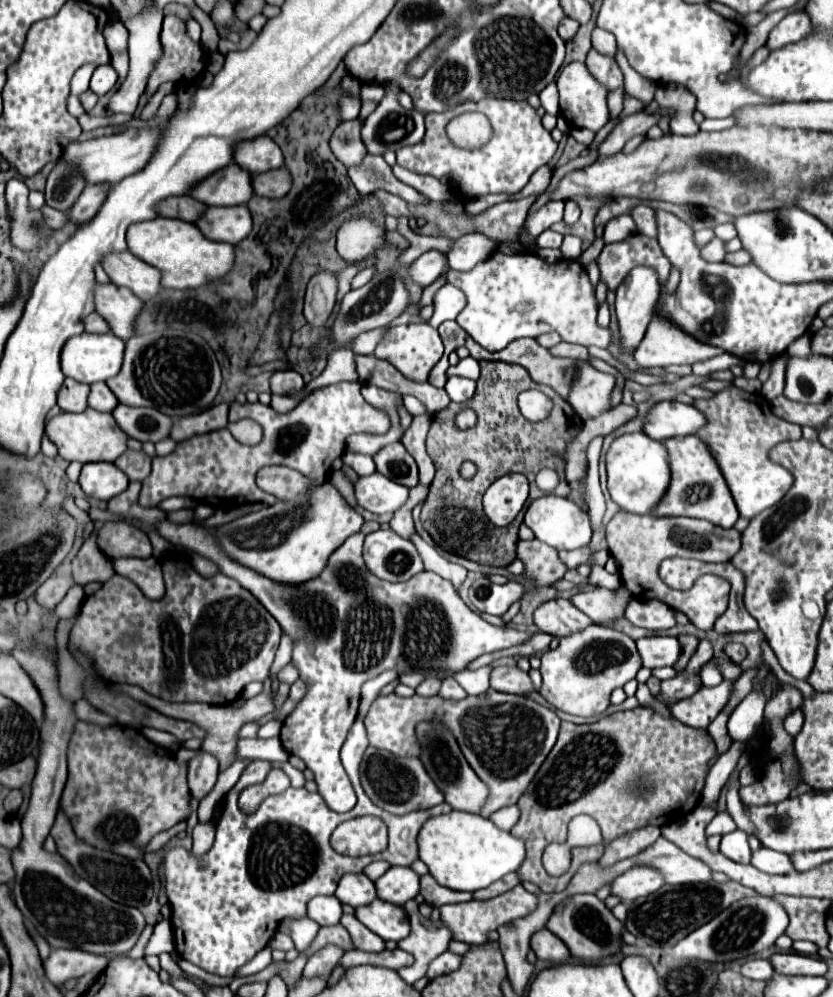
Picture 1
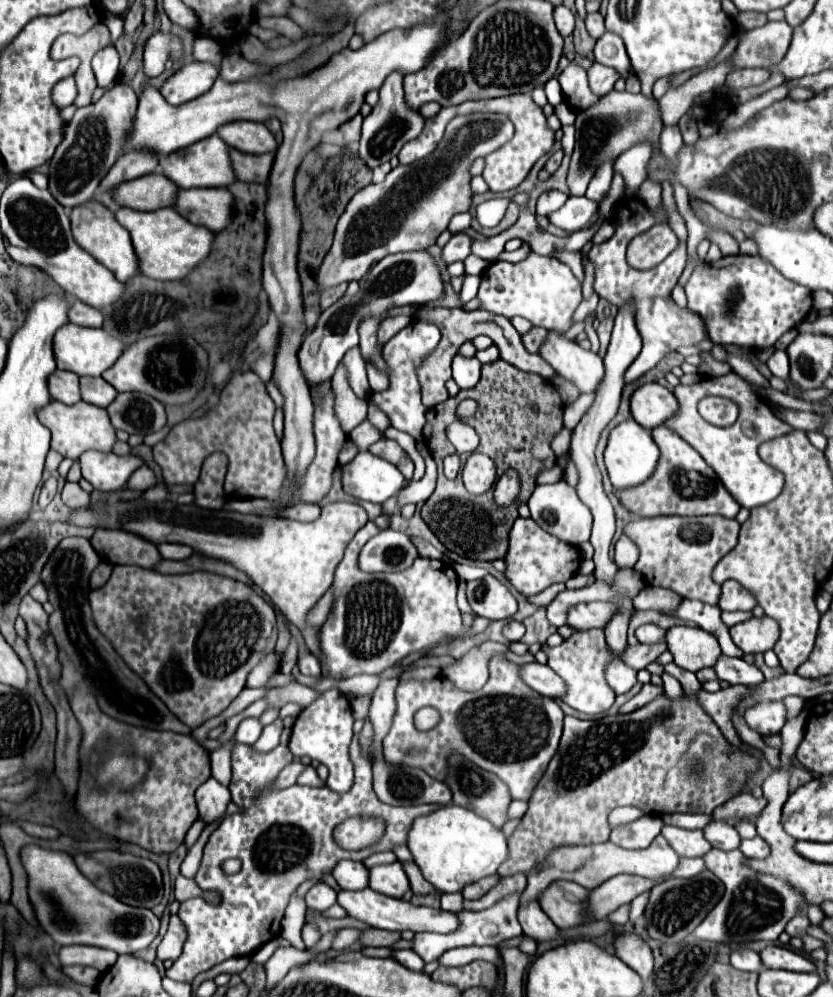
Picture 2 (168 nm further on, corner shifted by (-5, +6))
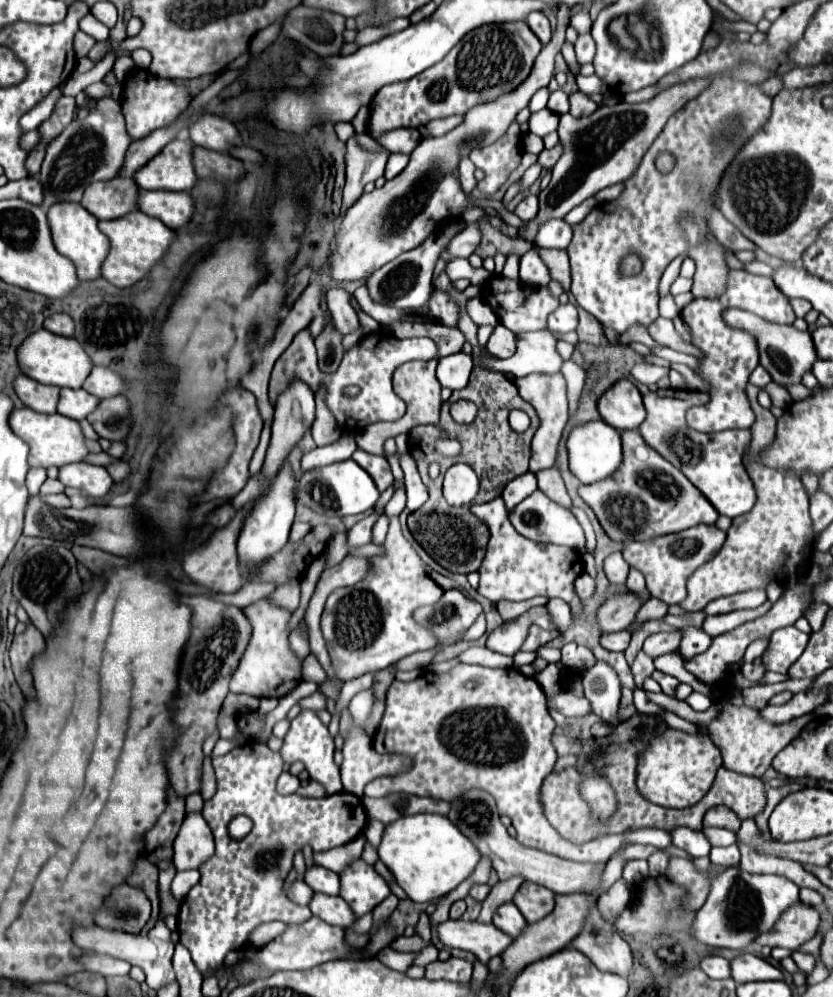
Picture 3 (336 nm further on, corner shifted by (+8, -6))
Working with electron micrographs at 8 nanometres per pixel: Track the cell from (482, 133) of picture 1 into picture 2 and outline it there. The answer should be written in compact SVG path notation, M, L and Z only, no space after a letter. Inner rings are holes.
M475 112L469 116L457 116L447 124L445 136L435 148L433 156L417 160L417 164L411 166L399 164L381 184L369 184L361 188L351 198L337 222L333 246L325 256L317 278L321 290L341 282L359 282L373 264L389 254L425 250L433 246L439 234L447 230L449 220L455 214L467 212L471 208L473 190L469 184L469 168L475 158L497 150L511 140L511 136L513 122L505 114Z

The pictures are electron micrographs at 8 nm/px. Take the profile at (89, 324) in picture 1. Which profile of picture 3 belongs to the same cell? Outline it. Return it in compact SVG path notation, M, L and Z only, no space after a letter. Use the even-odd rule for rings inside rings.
M52 314L46 318L44 328L60 336L74 336L74 320L68 314Z

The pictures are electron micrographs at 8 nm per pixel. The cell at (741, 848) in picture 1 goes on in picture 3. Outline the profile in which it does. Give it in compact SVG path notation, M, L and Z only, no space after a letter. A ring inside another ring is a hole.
M678 828L672 832L672 844L682 848L684 852L688 852L692 858L700 858L700 856L708 856L712 846L708 842L708 838L704 836L704 832L696 832L690 828Z

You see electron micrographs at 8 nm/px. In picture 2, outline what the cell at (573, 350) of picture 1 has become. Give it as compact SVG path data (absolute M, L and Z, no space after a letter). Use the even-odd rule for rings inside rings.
M533 326L529 332L521 334L521 340L523 340L525 350L535 354L537 348L539 348L539 344L545 340L545 334L547 334L547 330L545 330L545 328L537 328L537 326Z

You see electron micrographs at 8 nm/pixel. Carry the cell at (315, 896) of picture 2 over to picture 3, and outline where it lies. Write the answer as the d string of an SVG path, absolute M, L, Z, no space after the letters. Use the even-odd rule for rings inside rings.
M294 882L290 892L288 892L288 898L294 902L294 904L300 904L300 906L308 906L310 900L312 900L314 892L312 888L306 884L306 882Z

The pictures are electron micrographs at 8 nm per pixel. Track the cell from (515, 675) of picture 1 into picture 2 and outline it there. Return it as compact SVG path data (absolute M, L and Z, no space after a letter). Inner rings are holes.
M525 664L521 666L521 678L527 686L547 698L563 698L565 682L545 664Z

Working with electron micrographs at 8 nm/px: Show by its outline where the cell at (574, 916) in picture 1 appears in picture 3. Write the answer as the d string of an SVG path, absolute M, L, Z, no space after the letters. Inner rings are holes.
M522 884L520 890L516 892L514 904L522 912L522 916L528 920L528 924L534 924L534 922L546 918L554 910L554 904L556 904L554 896L556 894L544 886Z

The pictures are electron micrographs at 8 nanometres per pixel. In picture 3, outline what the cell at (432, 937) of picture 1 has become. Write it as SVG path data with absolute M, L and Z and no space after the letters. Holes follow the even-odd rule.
M506 880L506 882L494 884L492 892L488 894L488 900L484 900L484 904L482 904L482 912L478 916L478 922L492 924L492 916L496 914L496 910L502 904L508 904L508 902L514 900L514 894L518 892L518 888L520 888L522 882L524 880Z

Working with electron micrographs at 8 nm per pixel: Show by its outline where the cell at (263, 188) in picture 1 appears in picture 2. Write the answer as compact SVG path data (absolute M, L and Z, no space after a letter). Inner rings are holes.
M231 148L231 160L233 160L233 172L237 172L237 180L267 184L273 166L273 154L249 156L245 152L237 152Z

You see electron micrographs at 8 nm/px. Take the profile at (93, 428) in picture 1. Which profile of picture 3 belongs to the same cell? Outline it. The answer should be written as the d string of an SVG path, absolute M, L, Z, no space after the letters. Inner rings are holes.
M16 408L12 410L10 416L10 428L14 430L16 436L20 436L24 442L30 446L30 456L28 462L30 466L40 466L40 468L50 468L50 466L64 466L70 462L82 462L88 456L86 448L86 438L80 428L80 424L72 418L66 418L62 414L40 414L30 408Z

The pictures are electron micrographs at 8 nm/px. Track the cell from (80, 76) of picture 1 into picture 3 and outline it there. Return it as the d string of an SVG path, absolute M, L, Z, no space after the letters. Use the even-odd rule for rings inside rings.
M86 14L82 20L80 20L80 30L82 32L86 32L88 36L92 36L94 40L108 40L108 28L102 24L102 22L98 22L92 14Z

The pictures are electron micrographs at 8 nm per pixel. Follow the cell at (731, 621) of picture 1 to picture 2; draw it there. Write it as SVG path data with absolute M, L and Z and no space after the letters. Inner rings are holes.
M727 580L721 588L721 600L719 608L721 610L753 610L757 606L757 600L753 600L751 592L745 592L741 584L735 580Z

